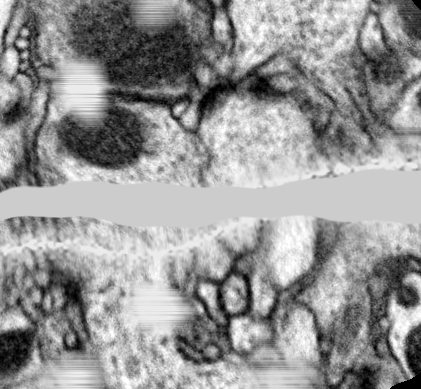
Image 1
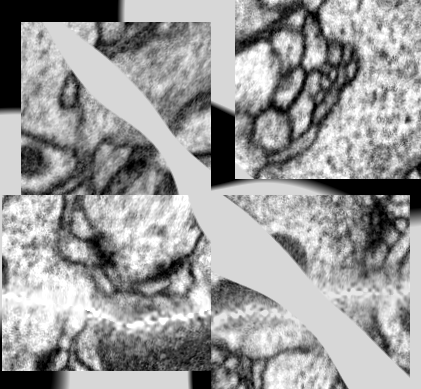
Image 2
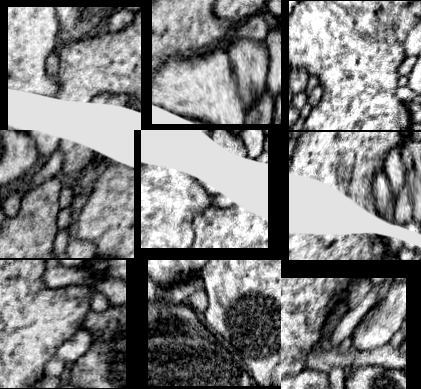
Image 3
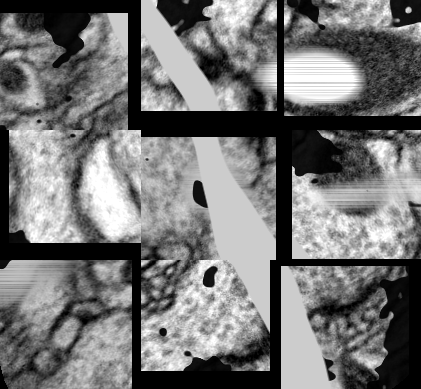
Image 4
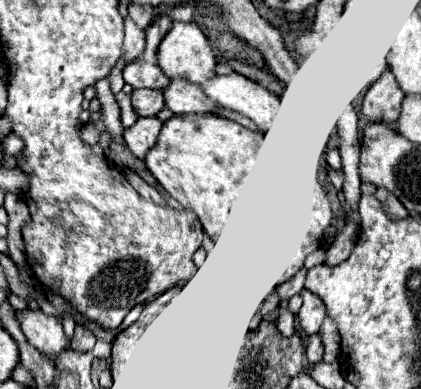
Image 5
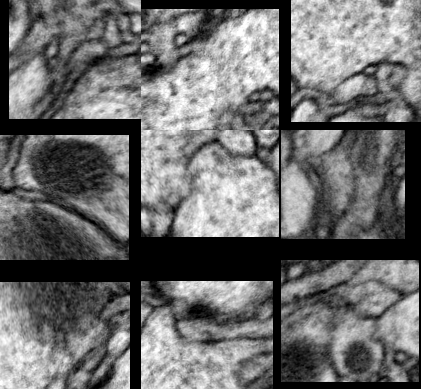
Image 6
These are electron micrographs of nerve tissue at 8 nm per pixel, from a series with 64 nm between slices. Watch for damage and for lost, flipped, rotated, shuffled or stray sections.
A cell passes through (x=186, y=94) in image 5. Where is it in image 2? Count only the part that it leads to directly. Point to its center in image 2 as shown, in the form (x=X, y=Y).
(x=290, y=45)

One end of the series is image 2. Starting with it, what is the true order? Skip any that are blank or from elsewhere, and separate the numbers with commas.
2, 3, 4, 1, 6, 5

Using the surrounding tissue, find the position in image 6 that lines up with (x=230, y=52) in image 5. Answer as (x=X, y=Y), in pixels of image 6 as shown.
(x=333, y=179)

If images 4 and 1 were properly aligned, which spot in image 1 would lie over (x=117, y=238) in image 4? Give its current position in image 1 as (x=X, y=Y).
(x=275, y=286)

